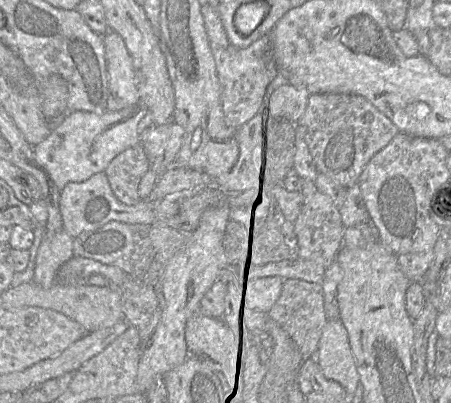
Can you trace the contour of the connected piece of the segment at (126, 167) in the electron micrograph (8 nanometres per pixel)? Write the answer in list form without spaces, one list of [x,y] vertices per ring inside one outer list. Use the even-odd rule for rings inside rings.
[[[138,144],[116,155],[103,173],[114,196],[125,204],[139,202],[138,185],[149,168],[143,147]]]

